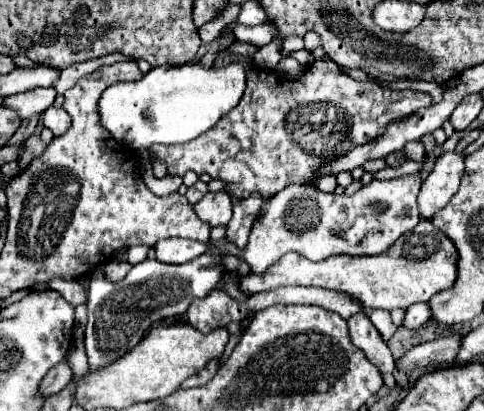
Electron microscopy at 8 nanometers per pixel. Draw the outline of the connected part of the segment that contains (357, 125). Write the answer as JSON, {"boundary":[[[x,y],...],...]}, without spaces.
{"boundary":[[[227,51],[219,53],[215,65],[227,65],[231,61],[241,61],[247,65],[247,89],[239,105],[229,111],[227,117],[223,117],[223,121],[215,125],[215,129],[203,133],[203,137],[197,137],[195,141],[183,145],[153,145],[151,153],[155,153],[159,161],[167,163],[169,175],[183,177],[187,171],[195,171],[197,175],[209,173],[213,179],[225,181],[229,185],[229,193],[237,199],[245,199],[253,193],[273,197],[279,189],[285,189],[291,183],[303,183],[311,179],[323,163],[329,163],[331,159],[345,155],[353,147],[379,137],[381,133],[385,133],[389,123],[405,119],[431,105],[429,93],[391,91],[371,81],[355,81],[339,73],[337,63],[329,57],[325,61],[315,61],[313,65],[309,65],[301,81],[289,81],[277,71],[257,69],[249,57],[229,55]]]}

